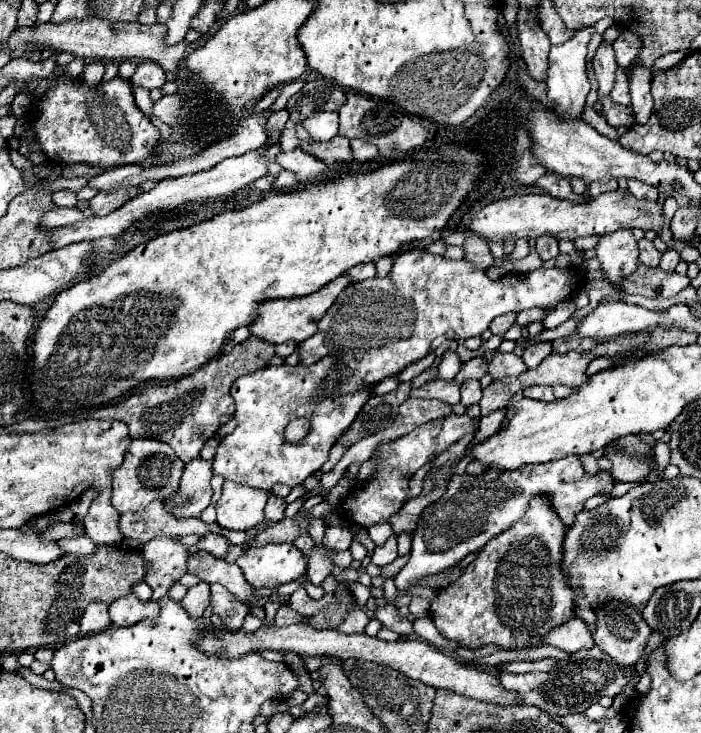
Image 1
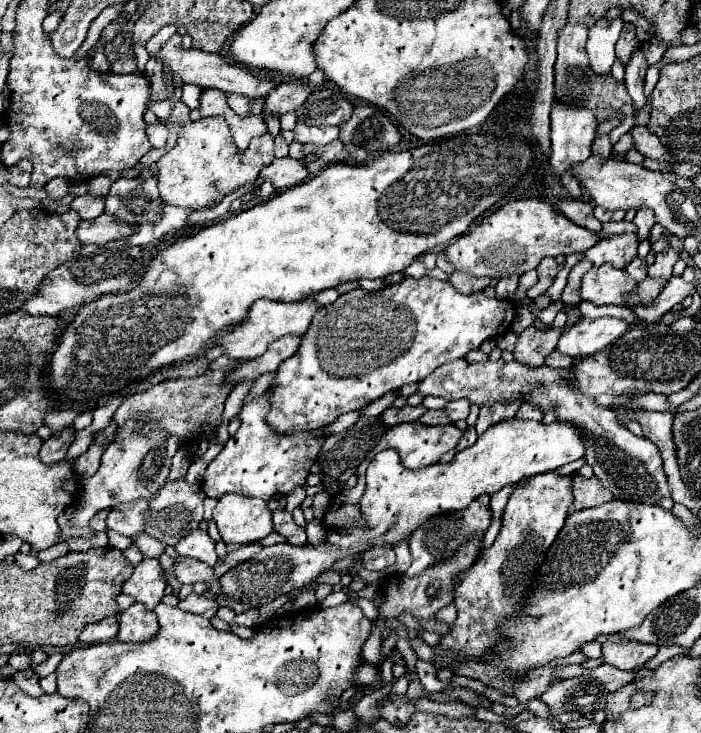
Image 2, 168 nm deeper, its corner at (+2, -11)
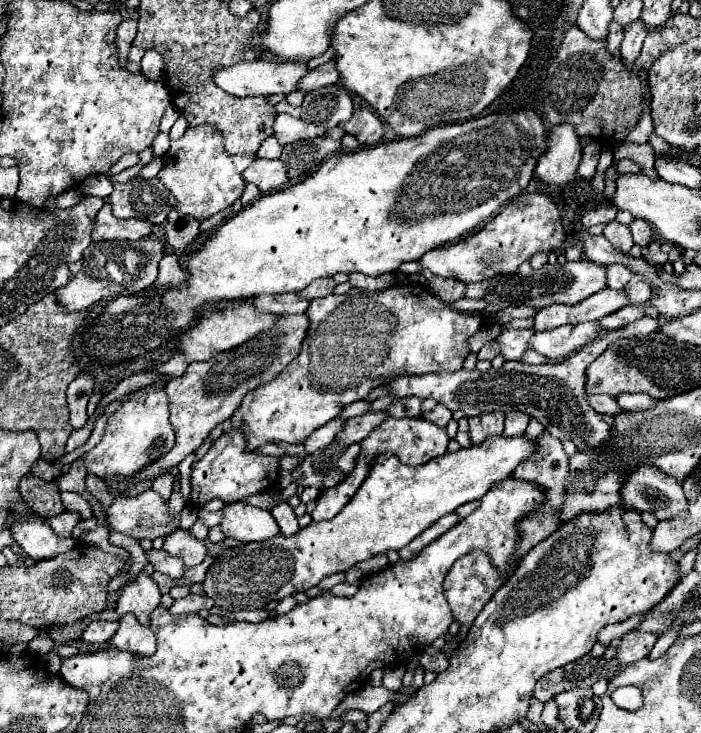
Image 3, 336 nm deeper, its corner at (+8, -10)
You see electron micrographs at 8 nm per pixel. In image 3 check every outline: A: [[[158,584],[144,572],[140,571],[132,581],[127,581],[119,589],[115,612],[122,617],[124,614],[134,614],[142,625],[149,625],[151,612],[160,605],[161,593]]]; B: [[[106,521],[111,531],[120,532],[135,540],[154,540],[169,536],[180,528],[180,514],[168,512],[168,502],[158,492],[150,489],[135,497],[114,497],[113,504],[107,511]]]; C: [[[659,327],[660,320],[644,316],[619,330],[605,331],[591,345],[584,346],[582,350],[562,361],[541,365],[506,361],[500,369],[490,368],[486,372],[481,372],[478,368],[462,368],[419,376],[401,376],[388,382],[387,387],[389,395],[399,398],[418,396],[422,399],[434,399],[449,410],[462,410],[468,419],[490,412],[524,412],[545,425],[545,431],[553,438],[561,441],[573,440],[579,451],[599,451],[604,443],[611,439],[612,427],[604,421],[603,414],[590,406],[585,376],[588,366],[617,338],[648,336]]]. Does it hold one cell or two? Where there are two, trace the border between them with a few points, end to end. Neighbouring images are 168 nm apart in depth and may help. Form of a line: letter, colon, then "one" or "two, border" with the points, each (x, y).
A: one
B: one
C: one

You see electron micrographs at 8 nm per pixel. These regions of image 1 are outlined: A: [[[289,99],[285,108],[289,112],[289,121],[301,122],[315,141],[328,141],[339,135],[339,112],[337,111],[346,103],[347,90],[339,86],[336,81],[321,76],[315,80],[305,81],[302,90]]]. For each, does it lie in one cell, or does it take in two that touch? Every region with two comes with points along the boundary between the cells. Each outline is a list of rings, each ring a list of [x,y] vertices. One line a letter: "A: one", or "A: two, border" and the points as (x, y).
A: two, border (336, 111), (317, 111), (301, 122)

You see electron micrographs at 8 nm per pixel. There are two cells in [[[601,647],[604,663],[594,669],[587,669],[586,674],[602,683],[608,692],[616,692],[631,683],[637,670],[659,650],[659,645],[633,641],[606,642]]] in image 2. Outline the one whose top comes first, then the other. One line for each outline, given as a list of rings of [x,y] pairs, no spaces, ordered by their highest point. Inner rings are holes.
[[[633,641],[606,642],[601,647],[604,663],[625,671],[640,670],[659,650],[659,645]]]
[[[603,663],[594,669],[587,669],[586,674],[602,683],[602,686],[606,687],[608,692],[616,692],[634,680],[637,670],[625,671]]]

